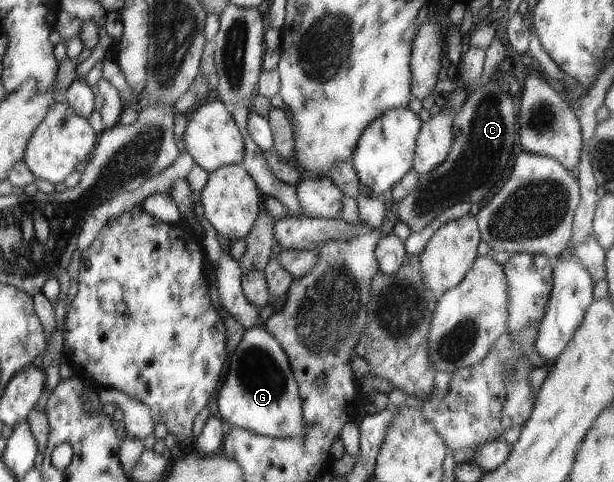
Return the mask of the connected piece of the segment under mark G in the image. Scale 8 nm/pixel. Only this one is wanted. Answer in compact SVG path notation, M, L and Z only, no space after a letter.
M256 325L245 329L242 339L232 352L229 370L219 389L216 403L221 420L227 427L242 427L252 433L273 438L303 436L304 399L287 352L266 327Z

